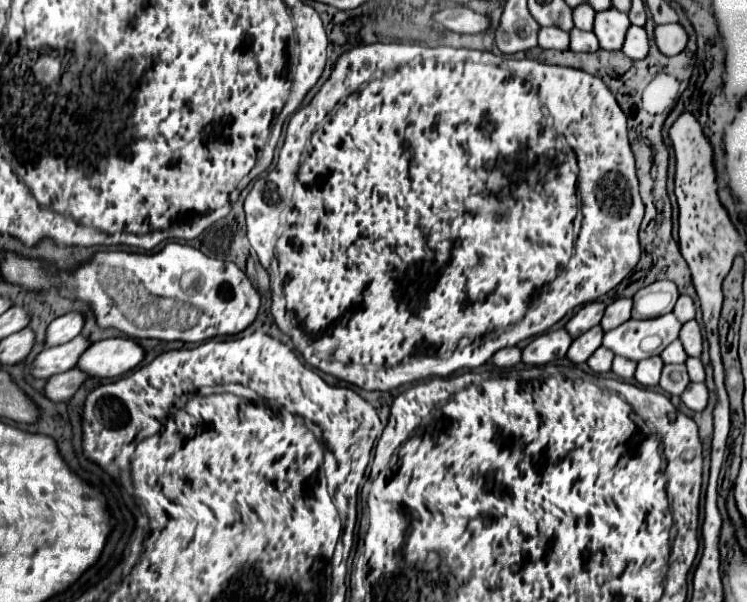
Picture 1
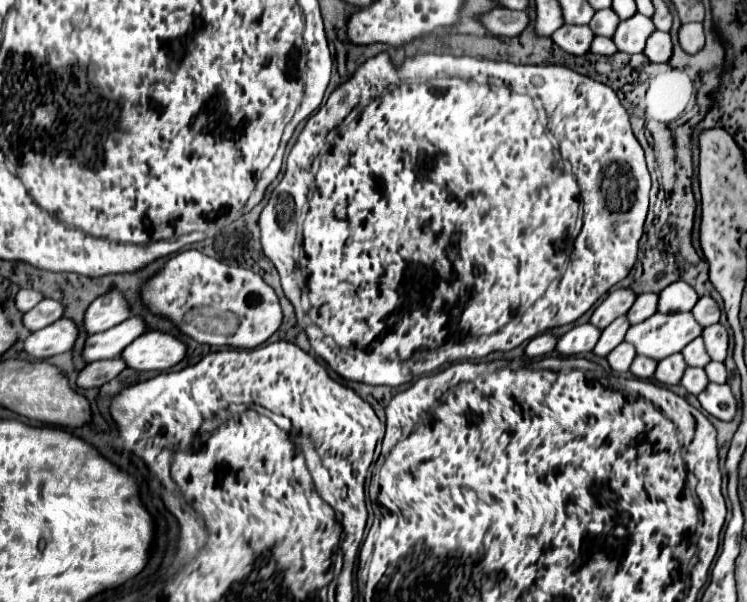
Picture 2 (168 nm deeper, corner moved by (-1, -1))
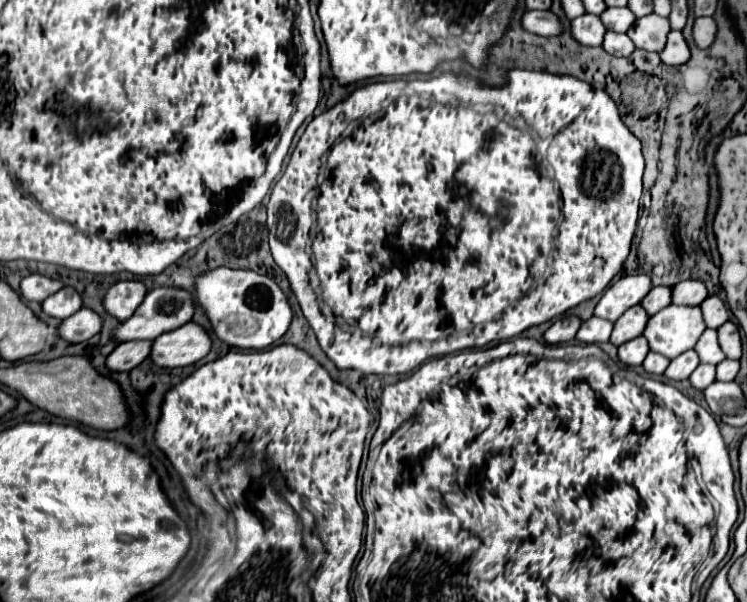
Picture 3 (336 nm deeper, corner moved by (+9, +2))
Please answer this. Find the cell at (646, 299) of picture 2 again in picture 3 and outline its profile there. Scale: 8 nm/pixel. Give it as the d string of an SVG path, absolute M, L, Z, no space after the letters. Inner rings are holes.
M653 287L639 303L647 313L657 313L669 305L669 287Z

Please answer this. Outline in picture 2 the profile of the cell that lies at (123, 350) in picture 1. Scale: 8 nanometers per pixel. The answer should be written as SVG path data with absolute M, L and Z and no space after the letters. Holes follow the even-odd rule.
M147 332L127 346L121 358L133 370L169 370L187 356L187 344L173 332Z

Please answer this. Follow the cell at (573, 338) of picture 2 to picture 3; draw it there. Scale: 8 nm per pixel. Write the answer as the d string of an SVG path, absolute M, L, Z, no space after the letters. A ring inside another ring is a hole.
M591 317L585 323L581 323L581 327L575 335L575 341L599 345L599 343L605 343L609 339L611 329L613 329L613 323L609 323L605 319L599 319L599 317Z

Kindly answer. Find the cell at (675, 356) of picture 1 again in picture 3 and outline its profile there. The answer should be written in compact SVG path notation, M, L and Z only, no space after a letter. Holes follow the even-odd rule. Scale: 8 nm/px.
M705 329L703 335L699 337L699 341L695 343L693 351L697 353L699 361L701 363L719 363L725 359L725 355L721 353L719 345L717 345L717 335L715 335L715 329Z

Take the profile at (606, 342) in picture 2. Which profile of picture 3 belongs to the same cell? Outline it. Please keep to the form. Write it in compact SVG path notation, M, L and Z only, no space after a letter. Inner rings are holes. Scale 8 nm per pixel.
M631 307L627 309L615 323L613 323L613 331L611 331L611 337L609 341L613 345L621 345L629 339L635 339L641 335L641 329L645 327L645 321L649 319L649 315L639 307Z

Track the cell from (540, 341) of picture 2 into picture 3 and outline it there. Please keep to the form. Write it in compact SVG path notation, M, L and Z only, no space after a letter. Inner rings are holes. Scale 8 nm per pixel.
M573 315L563 317L563 319L555 321L555 323L543 333L543 341L545 341L547 345L569 343L569 341L573 341L573 337L575 337L579 325L581 325L581 321L579 321L577 317L573 317Z

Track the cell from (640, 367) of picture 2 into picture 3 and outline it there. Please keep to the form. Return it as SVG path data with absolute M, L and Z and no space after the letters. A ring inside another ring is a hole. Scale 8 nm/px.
M647 353L645 361L641 363L643 369L647 373L653 373L653 375L661 375L665 371L665 367L669 365L669 359L667 357L661 357L659 353Z

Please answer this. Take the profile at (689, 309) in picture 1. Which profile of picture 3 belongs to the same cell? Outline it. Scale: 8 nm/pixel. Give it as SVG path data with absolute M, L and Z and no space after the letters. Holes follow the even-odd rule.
M715 295L707 297L699 307L701 307L701 313L703 313L705 325L711 327L711 329L717 329L719 325L723 325L729 319L725 303L719 297L715 297Z

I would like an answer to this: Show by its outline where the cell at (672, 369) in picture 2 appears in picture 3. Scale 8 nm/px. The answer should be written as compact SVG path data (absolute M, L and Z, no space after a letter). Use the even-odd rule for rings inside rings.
M685 351L681 353L679 357L671 359L669 361L669 367L665 369L663 377L671 379L671 381L683 381L689 377L689 373L699 365L697 361L697 353L691 353L691 351Z

